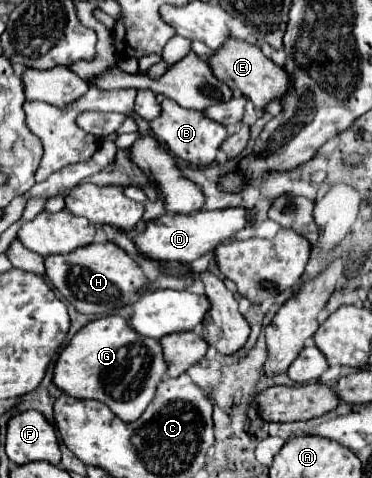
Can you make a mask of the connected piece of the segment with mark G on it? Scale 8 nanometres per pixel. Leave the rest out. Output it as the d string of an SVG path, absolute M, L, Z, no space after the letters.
M131 305L119 313L96 319L82 327L60 351L54 365L54 383L60 391L76 399L96 399L106 403L120 419L134 421L154 397L158 383L166 375L166 361L158 339L138 335L130 327Z

